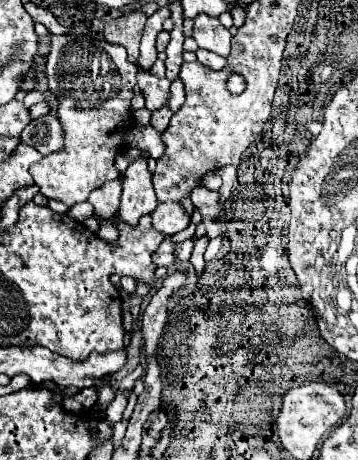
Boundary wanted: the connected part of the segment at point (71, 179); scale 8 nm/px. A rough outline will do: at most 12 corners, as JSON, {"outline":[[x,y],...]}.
{"outline":[[51,35],[63,151],[29,171],[73,207],[117,179],[137,65]]}

